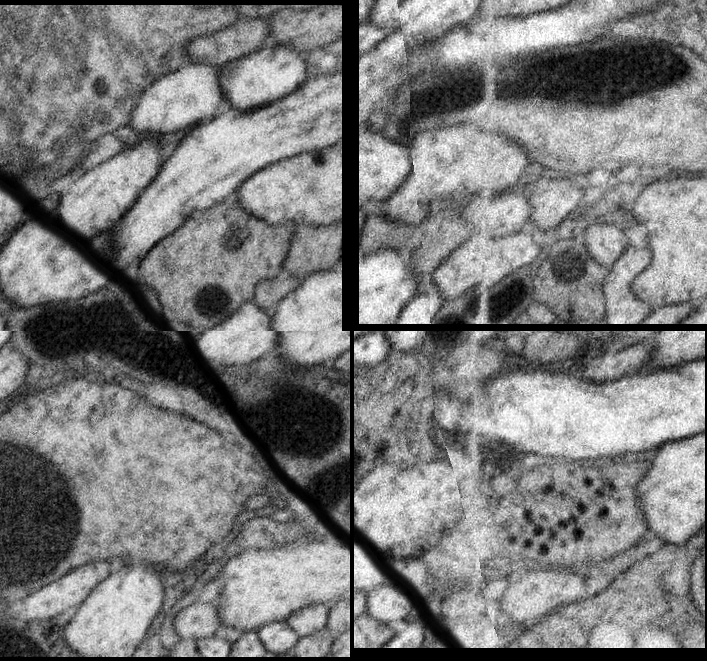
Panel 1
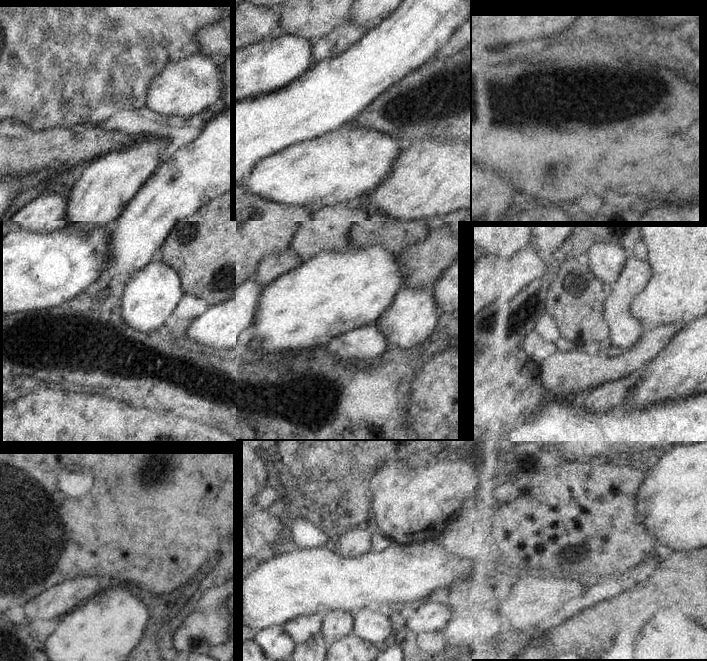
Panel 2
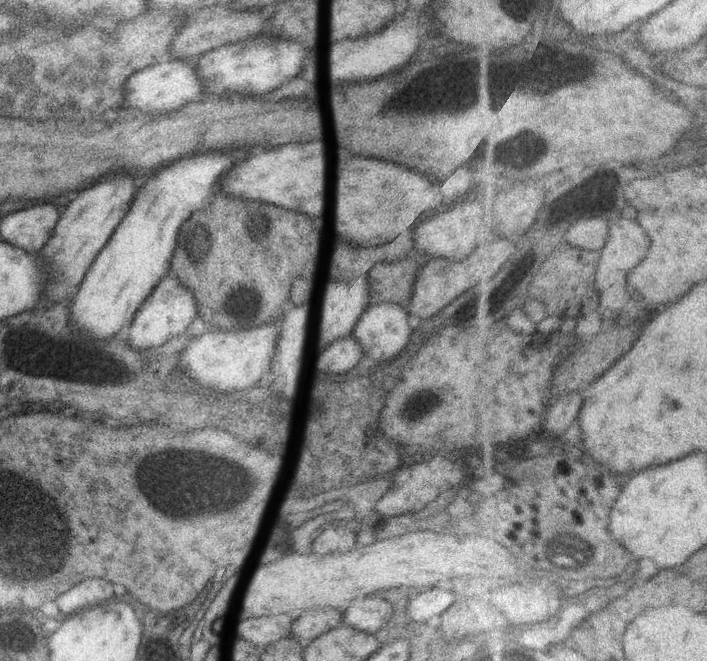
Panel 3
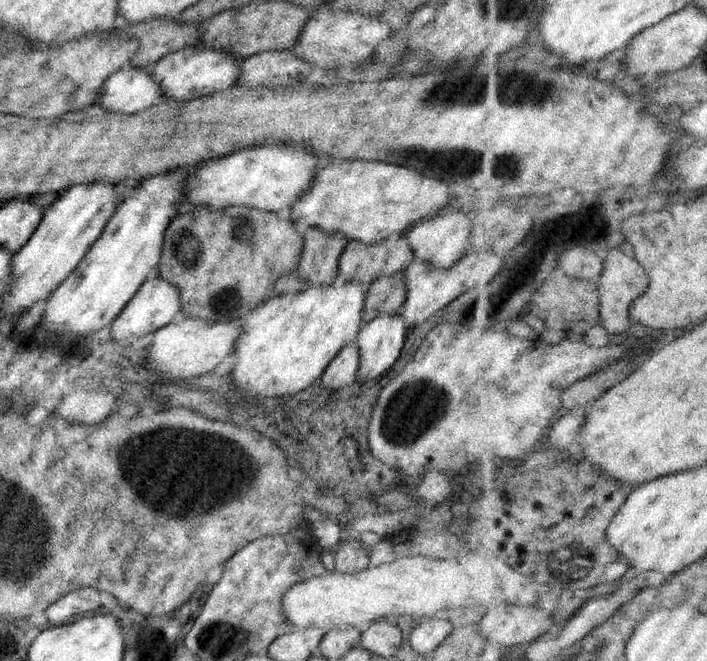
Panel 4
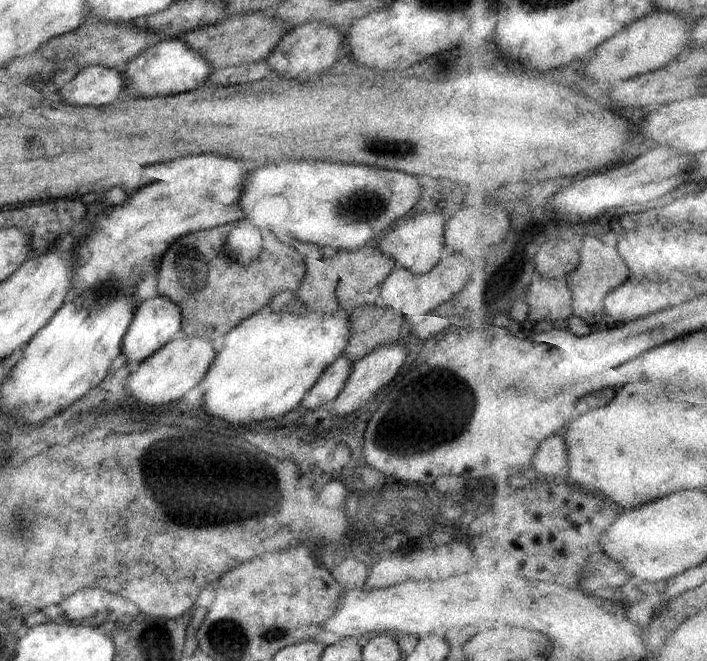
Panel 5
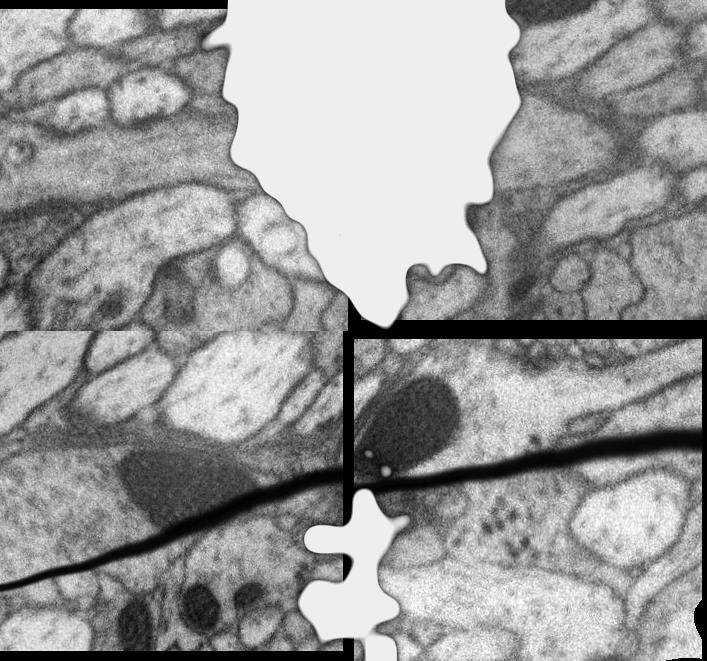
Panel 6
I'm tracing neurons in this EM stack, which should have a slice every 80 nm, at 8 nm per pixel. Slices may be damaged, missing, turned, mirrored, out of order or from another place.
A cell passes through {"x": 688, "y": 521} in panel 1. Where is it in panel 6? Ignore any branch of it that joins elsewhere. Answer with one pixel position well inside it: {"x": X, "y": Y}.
{"x": 628, "y": 526}

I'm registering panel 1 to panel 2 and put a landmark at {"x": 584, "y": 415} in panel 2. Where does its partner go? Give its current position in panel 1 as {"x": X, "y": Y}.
{"x": 571, "y": 396}

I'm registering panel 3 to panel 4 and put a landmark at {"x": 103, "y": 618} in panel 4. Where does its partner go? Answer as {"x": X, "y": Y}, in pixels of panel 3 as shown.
{"x": 114, "y": 614}

